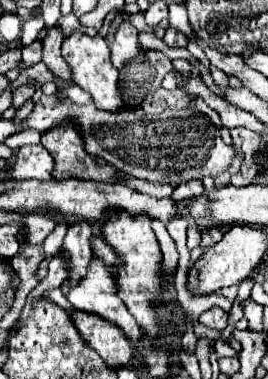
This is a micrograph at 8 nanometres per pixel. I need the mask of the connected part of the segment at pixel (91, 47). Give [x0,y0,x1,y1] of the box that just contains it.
[62,31,134,113]

